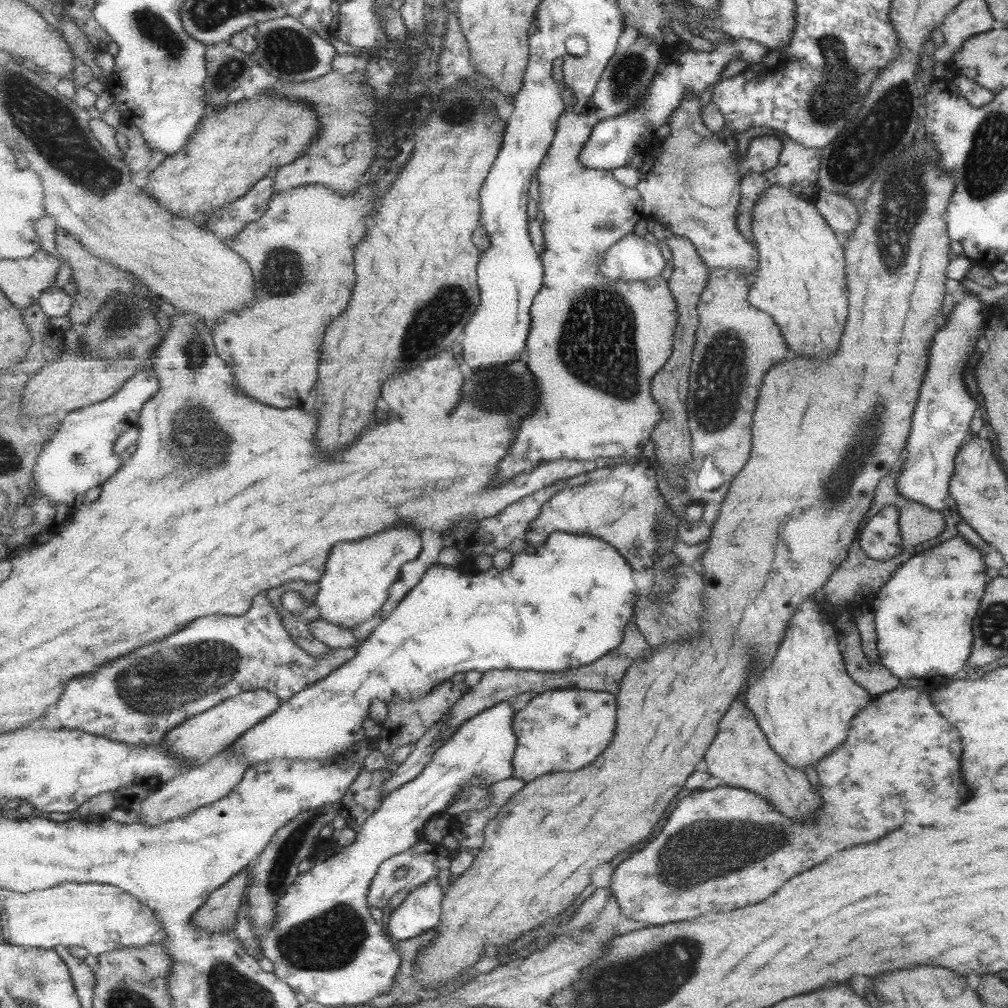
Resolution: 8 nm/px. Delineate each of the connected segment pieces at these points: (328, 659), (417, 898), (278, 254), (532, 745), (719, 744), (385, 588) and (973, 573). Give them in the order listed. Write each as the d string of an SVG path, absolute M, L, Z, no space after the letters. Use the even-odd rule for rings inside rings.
M266 592L254 598L250 611L243 616L207 616L203 620L197 620L195 624L189 624L187 628L183 628L183 632L175 632L175 636L166 638L167 640L161 640L159 644L139 648L139 652L136 650L131 656L114 660L115 664L103 666L99 672L95 672L95 676L71 680L69 688L62 694L63 698L60 698L59 704L55 706L55 712L51 712L51 718L47 718L49 726L55 724L55 718L59 718L61 724L57 728L81 729L138 747L159 745L165 740L168 732L187 719L210 711L228 698L245 691L265 689L274 692L284 701L319 680L327 679L336 668L342 667L358 655L355 646L332 648L330 654L325 656L309 654L294 641Z
M438 878L422 884L405 898L405 902L391 912L388 930L396 940L411 940L437 928L443 918L443 888Z
M319 183L289 188L286 193L276 192L266 214L228 241L253 268L259 302L250 302L241 314L226 312L213 330L219 356L235 368L239 388L275 408L301 406L299 396L283 394L299 394L305 388L309 392L315 386L325 330L349 306L357 280L353 250L363 242L369 228L365 218L378 204L373 184L363 184L355 196L341 196Z
M591 689L545 690L535 695L513 720L518 746L514 777L530 783L554 772L573 772L593 764L614 739L618 697Z
M742 694L735 698L719 723L718 734L710 743L704 758L710 776L719 778L730 787L742 788L763 797L772 809L796 823L804 823L820 809L821 799L807 781L803 771L788 765L775 754L759 728L754 714L741 702Z
M409 526L385 530L353 544L337 544L327 562L327 572L318 581L320 589L316 603L322 608L321 619L352 629L359 628L383 608L389 598L389 588L399 580L401 567L415 560L421 550L419 530Z
M955 536L910 556L873 594L871 607L868 608L874 616L878 662L899 679L899 685L913 687L917 684L920 687L927 678L953 676L961 668L967 669L966 660L973 644L971 619L987 581L984 567L981 553L963 537Z

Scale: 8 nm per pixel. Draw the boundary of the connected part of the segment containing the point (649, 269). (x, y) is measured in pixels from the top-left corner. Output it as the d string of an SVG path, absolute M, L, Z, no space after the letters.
M628 234L619 239L606 252L600 264L600 273L609 280L647 280L664 272L666 258L653 242L637 234Z

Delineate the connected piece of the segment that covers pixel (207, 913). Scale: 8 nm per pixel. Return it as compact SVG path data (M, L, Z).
M253 864L238 876L231 878L223 887L215 890L207 899L207 903L193 916L192 923L208 932L235 930L237 914L248 892L247 884L253 878L252 868Z

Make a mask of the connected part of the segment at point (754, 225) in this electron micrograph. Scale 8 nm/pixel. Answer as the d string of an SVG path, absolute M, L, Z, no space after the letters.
M778 184L759 195L752 208L751 228L758 252L758 267L749 283L747 300L772 318L792 355L829 356L839 344L847 314L847 300L843 300L847 298L843 274L844 250L837 243L833 231L811 201L791 195L789 190Z

